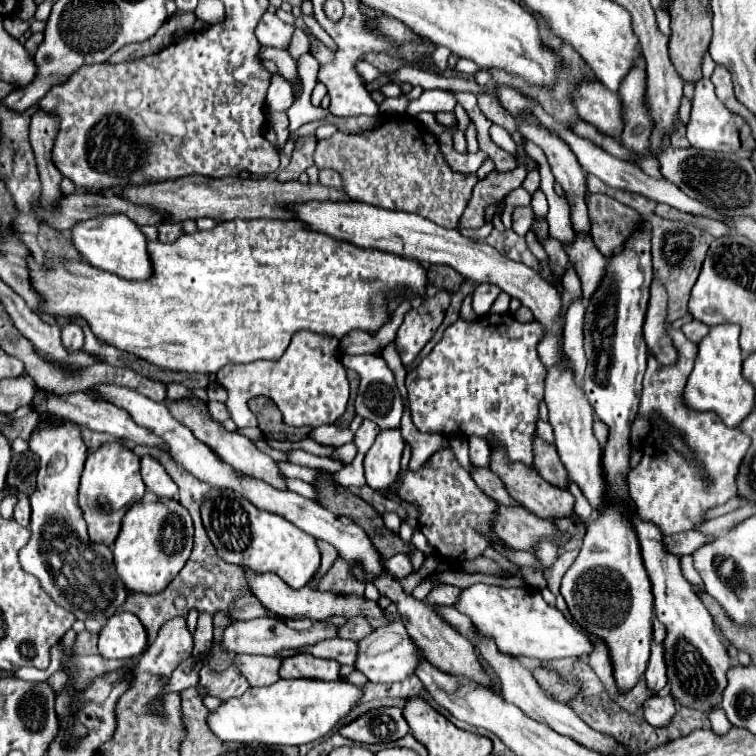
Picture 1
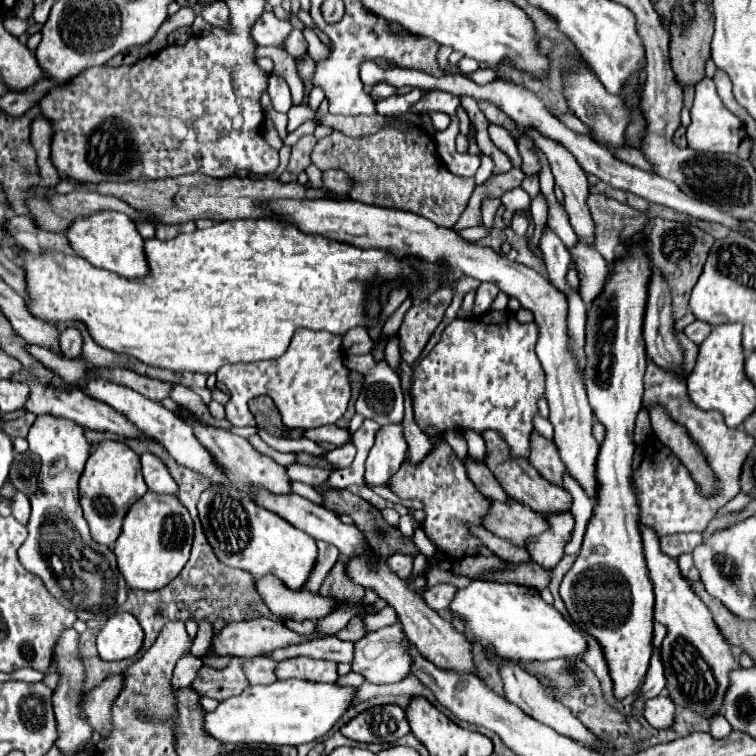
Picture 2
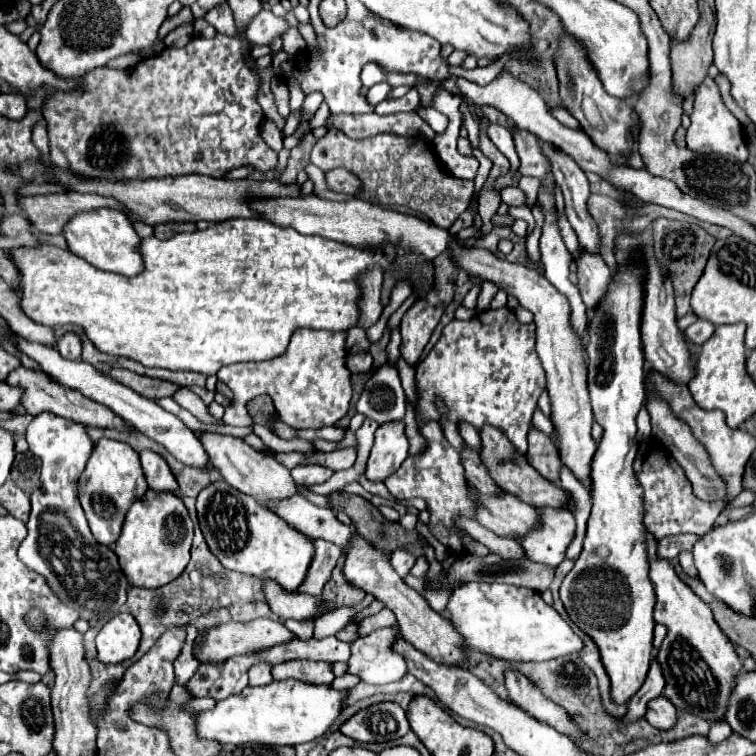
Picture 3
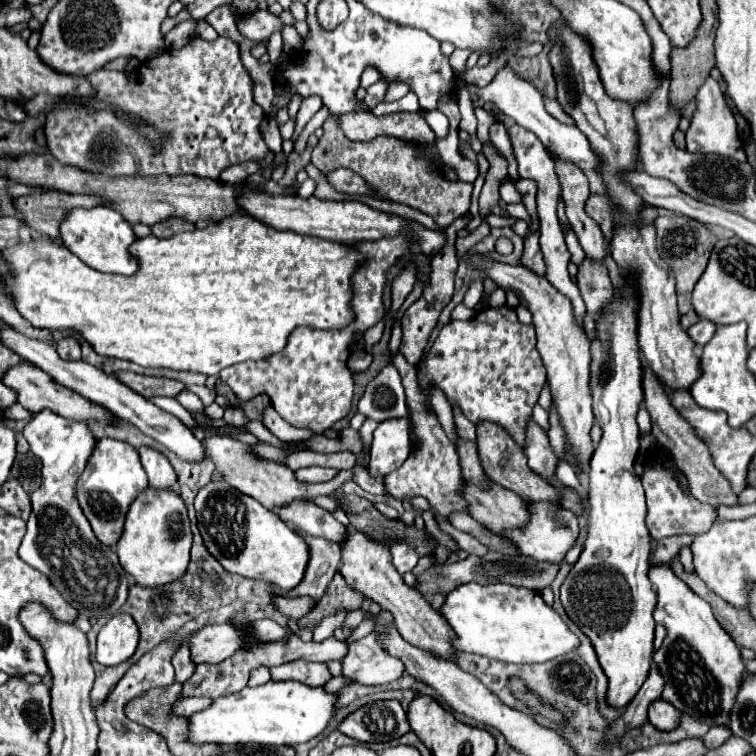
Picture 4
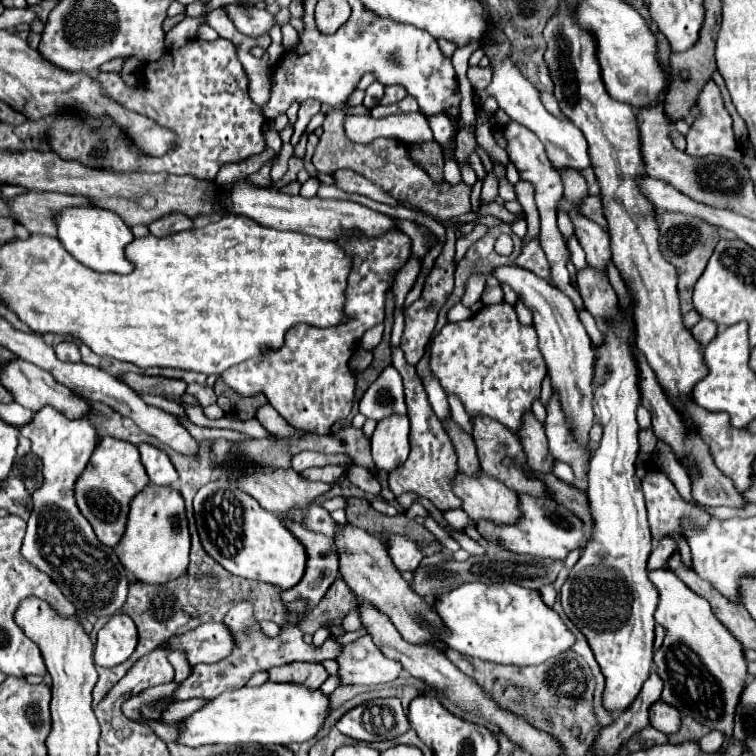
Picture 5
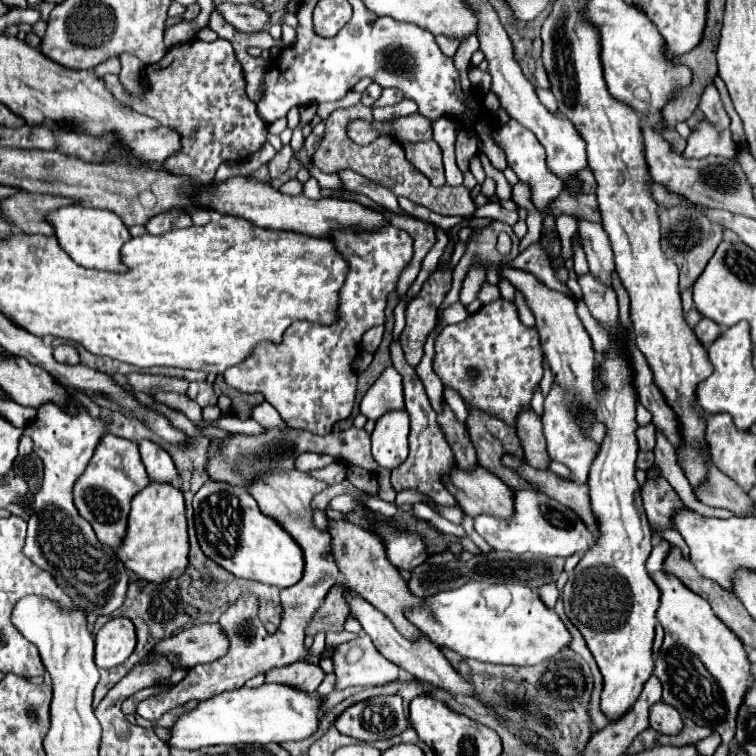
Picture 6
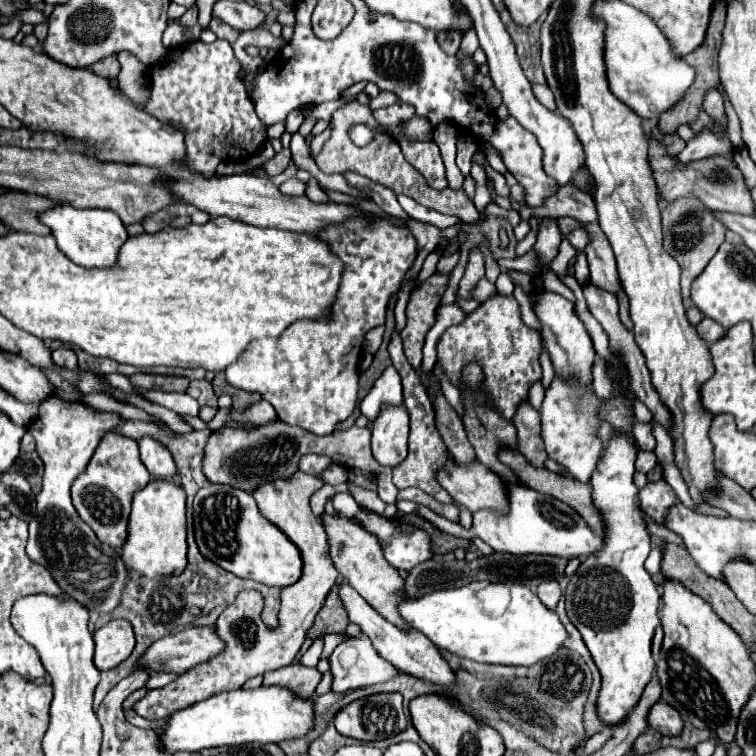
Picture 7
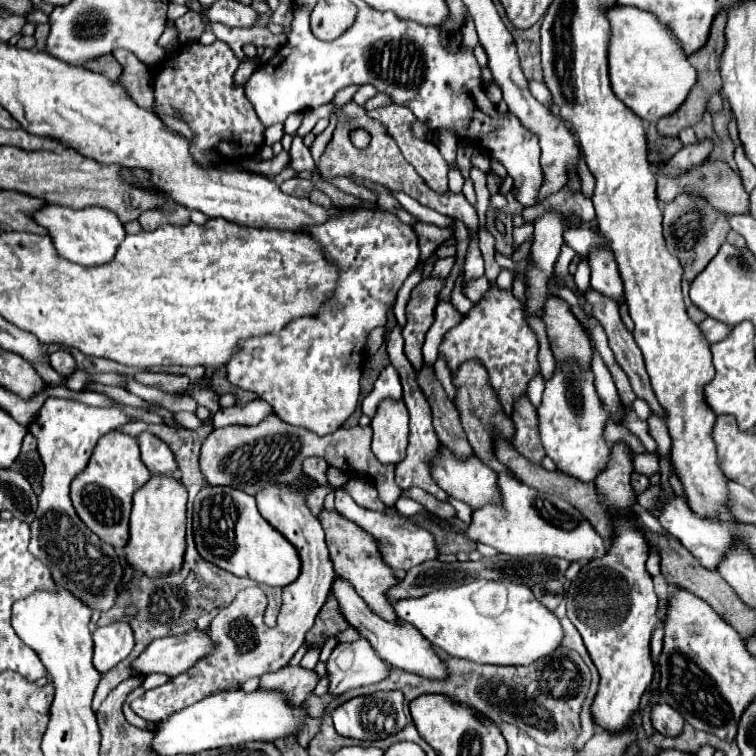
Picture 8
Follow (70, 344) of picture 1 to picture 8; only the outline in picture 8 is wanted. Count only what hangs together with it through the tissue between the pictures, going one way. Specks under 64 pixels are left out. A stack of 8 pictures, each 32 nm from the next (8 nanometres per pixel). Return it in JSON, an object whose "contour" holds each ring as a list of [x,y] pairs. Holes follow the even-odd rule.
{"contour":[[[58,350],[54,354],[50,354],[50,366],[52,370],[56,370],[62,378],[70,376],[74,370],[76,370],[76,362],[72,358],[70,352],[64,352],[64,350]]]}

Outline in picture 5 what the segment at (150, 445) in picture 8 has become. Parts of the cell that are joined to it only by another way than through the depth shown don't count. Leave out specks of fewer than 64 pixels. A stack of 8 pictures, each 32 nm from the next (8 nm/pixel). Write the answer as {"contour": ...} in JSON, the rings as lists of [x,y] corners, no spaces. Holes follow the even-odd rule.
{"contour":[[[140,444],[138,450],[152,484],[162,486],[162,484],[174,484],[178,480],[178,472],[172,466],[166,452],[160,452],[156,446],[150,446],[150,444]]]}

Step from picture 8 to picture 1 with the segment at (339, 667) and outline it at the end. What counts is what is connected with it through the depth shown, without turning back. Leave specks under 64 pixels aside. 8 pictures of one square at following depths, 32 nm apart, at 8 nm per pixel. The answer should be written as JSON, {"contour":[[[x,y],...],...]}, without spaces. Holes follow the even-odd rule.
{"contour":[[[392,622],[388,626],[382,626],[362,638],[358,642],[358,656],[354,668],[360,670],[368,682],[400,682],[414,674],[418,664],[418,648],[408,638],[408,632],[402,622]]]}

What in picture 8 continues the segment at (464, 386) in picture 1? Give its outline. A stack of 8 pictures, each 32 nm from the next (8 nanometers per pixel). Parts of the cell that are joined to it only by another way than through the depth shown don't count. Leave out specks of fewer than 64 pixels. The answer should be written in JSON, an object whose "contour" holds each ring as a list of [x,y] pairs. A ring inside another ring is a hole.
{"contour":[[[490,282],[490,290],[482,296],[482,300],[470,308],[470,312],[462,318],[458,326],[444,334],[440,354],[448,360],[452,372],[464,360],[478,358],[486,366],[490,374],[490,384],[496,390],[506,414],[512,414],[514,400],[526,392],[528,382],[540,370],[536,358],[538,340],[526,322],[522,302],[512,294],[512,290],[500,290],[496,282]]]}

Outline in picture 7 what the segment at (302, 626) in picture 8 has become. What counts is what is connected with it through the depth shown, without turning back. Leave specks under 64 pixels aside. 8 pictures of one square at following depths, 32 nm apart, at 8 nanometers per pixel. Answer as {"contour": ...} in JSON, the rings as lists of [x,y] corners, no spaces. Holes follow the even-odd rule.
{"contour":[[[296,472],[292,478],[276,478],[270,484],[260,486],[252,494],[254,500],[258,502],[262,516],[268,518],[270,522],[274,522],[298,546],[302,562],[304,562],[300,580],[281,590],[278,626],[268,628],[262,622],[262,618],[260,618],[260,612],[264,606],[262,594],[258,590],[242,590],[236,596],[236,600],[214,622],[214,630],[220,634],[220,638],[224,642],[224,650],[216,658],[196,664],[192,670],[180,674],[172,684],[158,688],[158,690],[150,690],[142,700],[134,702],[132,708],[138,716],[142,716],[146,720],[166,718],[166,716],[174,714],[176,710],[188,708],[204,698],[224,692],[224,690],[238,690],[238,688],[242,688],[242,684],[248,678],[262,676],[270,670],[288,666],[296,658],[296,654],[304,642],[304,634],[308,632],[308,626],[312,626],[314,616],[322,608],[330,588],[340,580],[340,574],[336,574],[336,568],[328,554],[326,532],[324,532],[322,524],[318,522],[318,518],[312,516],[312,510],[308,504],[310,496],[318,488],[322,488],[322,480],[318,480],[316,476],[304,474],[304,472]],[[285,592],[286,600],[290,600],[290,604],[286,604],[286,608]]]}

